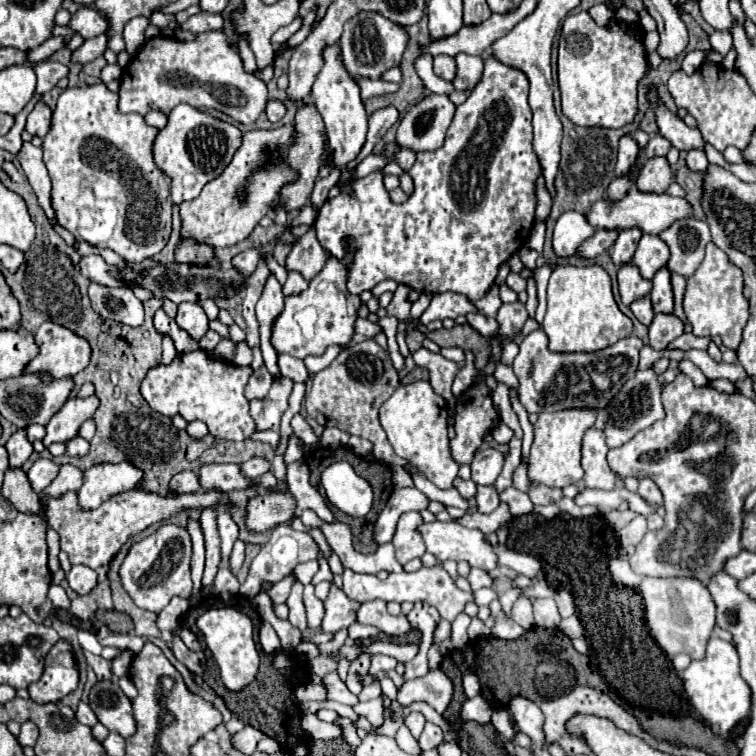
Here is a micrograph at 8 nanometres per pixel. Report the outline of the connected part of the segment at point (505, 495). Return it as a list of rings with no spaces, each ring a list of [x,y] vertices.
[[[510,486],[508,490],[504,490],[504,492],[500,494],[500,500],[510,506],[510,512],[512,512],[514,516],[524,516],[524,514],[534,512],[532,500],[530,500],[524,492],[520,492],[518,488],[514,488],[514,486]]]

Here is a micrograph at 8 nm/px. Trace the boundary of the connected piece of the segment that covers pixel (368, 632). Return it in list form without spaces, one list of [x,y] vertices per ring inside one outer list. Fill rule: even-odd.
[[[354,622],[350,628],[348,628],[348,636],[352,638],[352,640],[358,640],[358,638],[370,638],[370,636],[378,636],[380,632],[374,628],[374,626],[362,626],[362,624],[358,624],[358,622]]]

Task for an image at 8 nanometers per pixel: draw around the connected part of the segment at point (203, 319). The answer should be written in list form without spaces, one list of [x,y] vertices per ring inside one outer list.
[[[184,302],[178,306],[178,316],[176,316],[178,328],[182,328],[190,338],[196,342],[208,332],[208,316],[196,302]]]

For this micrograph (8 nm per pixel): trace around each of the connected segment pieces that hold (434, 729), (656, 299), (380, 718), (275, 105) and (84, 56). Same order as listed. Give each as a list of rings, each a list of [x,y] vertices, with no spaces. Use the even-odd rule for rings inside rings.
[[[428,722],[428,724],[424,726],[424,732],[422,732],[420,740],[418,740],[420,748],[422,748],[422,750],[432,750],[432,748],[436,748],[440,742],[442,742],[442,730],[440,730],[436,724]]]
[[[662,268],[660,272],[656,272],[656,276],[652,278],[652,292],[650,292],[650,300],[652,300],[652,308],[656,314],[672,314],[674,308],[674,298],[672,298],[672,284],[670,284],[670,270]]]
[[[376,698],[376,700],[368,700],[368,702],[358,702],[354,706],[354,710],[368,718],[368,722],[372,724],[372,728],[380,728],[382,722],[384,722],[384,708],[382,708],[382,700]]]
[[[270,100],[266,106],[266,116],[270,122],[278,122],[286,114],[286,106],[280,100]]]
[[[100,34],[96,38],[90,38],[78,50],[74,50],[72,58],[74,58],[74,62],[90,62],[90,60],[94,60],[94,58],[98,58],[98,56],[104,54],[106,44],[108,44],[106,34]]]

